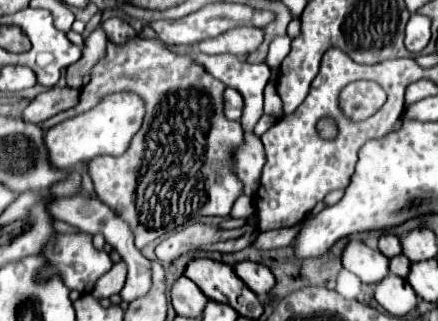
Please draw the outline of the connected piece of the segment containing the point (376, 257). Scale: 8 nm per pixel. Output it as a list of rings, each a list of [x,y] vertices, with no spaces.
[[[359,240],[347,242],[347,246],[341,252],[341,266],[359,276],[365,284],[377,284],[383,276],[387,276],[387,264],[387,256],[383,256],[379,250],[365,246]]]

